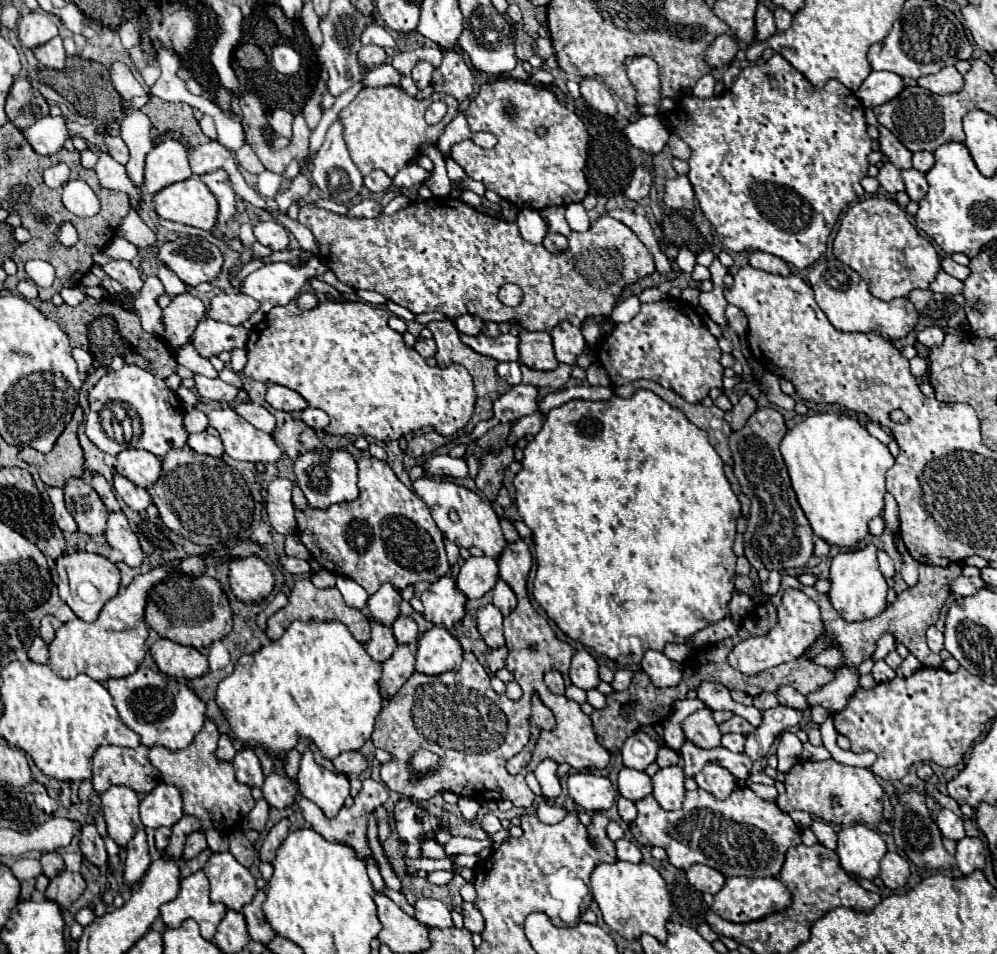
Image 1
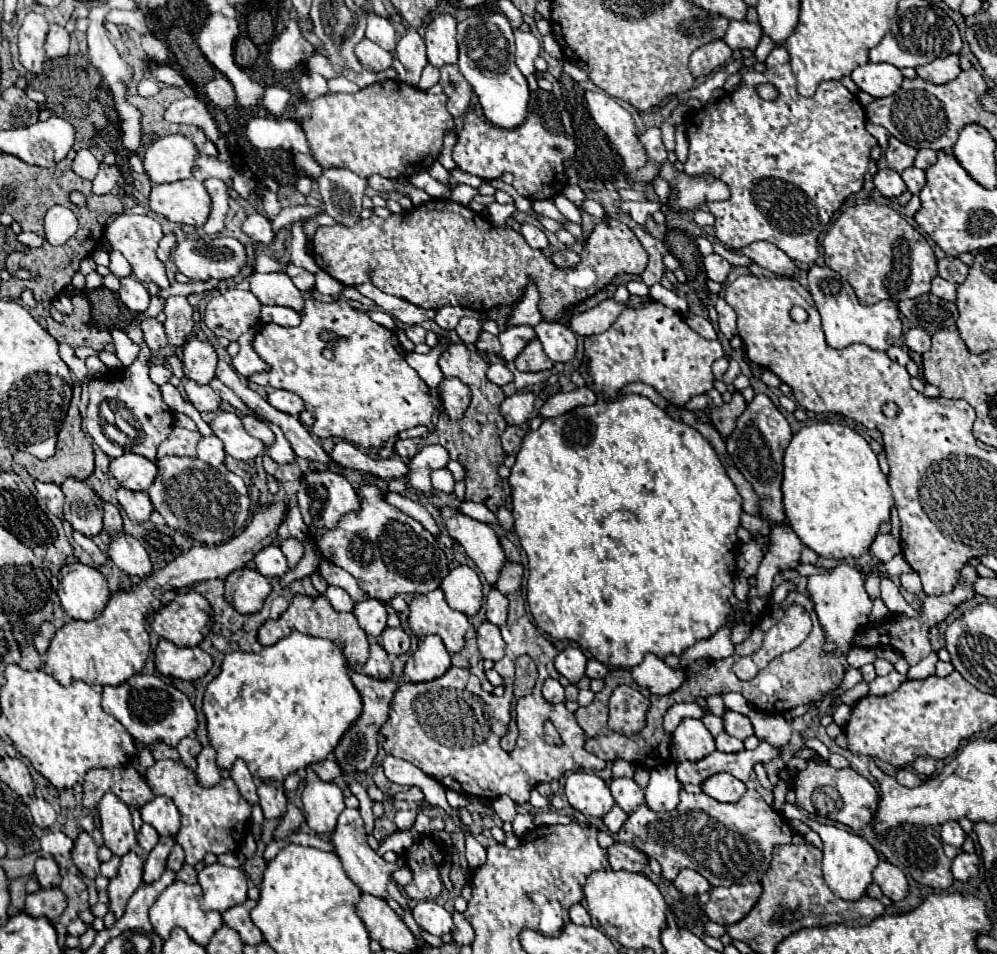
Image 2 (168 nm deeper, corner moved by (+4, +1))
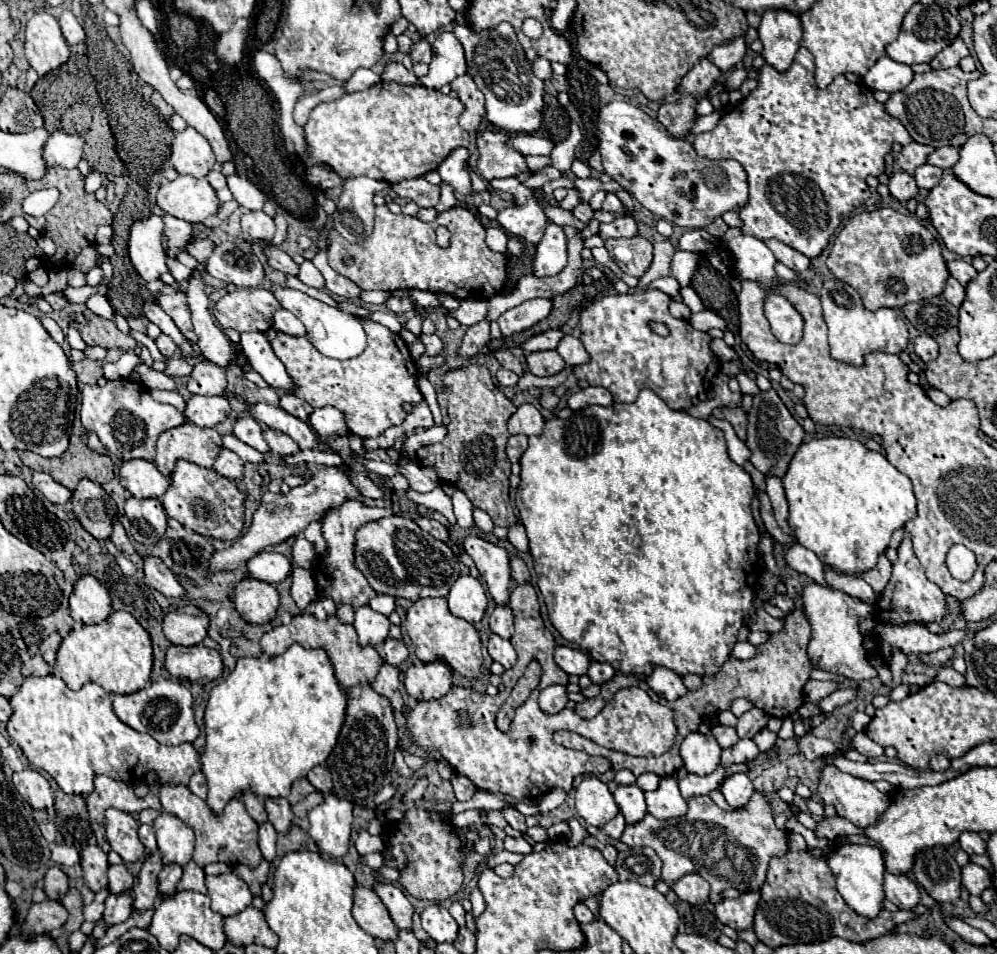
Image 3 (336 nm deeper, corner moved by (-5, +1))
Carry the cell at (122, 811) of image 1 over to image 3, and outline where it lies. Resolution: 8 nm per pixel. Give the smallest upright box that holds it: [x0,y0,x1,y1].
[106,808,146,862]

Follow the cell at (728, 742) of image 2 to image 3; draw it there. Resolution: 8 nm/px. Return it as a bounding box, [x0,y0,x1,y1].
[722,740,760,764]

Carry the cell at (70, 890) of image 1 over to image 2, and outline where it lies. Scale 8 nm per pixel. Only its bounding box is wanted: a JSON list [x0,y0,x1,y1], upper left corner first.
[25,888,67,922]

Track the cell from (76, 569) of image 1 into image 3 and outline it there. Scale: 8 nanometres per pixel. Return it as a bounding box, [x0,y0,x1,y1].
[70,574,112,624]

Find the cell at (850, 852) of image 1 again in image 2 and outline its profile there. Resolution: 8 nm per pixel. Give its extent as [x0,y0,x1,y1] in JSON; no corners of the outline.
[783,802,879,900]

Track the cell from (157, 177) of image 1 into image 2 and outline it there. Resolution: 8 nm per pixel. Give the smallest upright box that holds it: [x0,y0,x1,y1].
[143,134,197,184]

